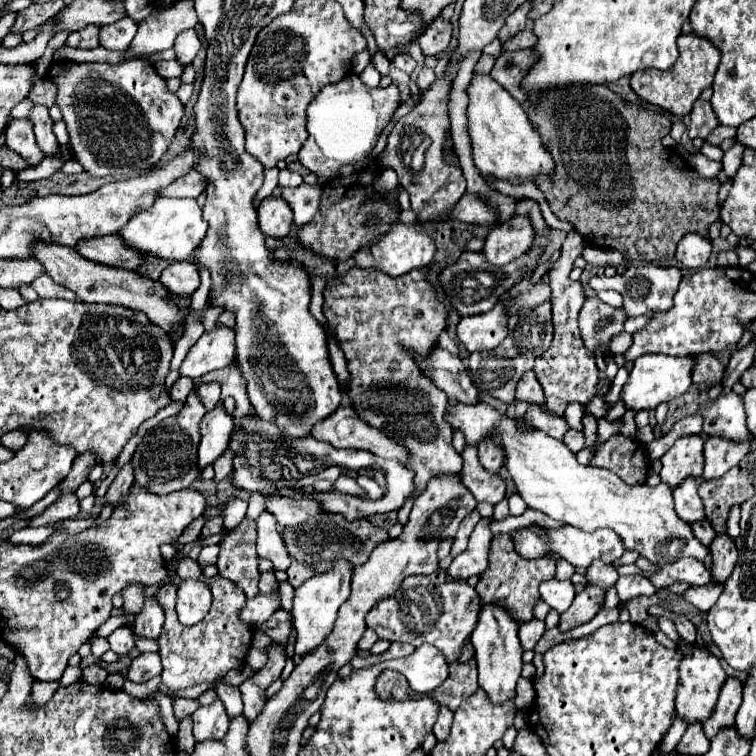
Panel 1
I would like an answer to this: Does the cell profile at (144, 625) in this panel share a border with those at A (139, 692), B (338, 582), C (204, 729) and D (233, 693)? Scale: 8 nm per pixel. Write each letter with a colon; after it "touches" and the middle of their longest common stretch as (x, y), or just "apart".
A: apart
B: apart
C: apart
D: apart

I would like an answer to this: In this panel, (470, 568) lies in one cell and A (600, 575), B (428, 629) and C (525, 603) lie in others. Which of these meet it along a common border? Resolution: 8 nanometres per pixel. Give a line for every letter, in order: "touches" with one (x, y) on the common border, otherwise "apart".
A: apart
B: touches (453, 577)
C: touches (489, 557)

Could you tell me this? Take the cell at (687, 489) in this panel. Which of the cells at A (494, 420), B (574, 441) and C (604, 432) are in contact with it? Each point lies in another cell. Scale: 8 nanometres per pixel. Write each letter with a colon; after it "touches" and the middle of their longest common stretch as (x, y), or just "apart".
A: touches (675, 509)
B: apart
C: apart

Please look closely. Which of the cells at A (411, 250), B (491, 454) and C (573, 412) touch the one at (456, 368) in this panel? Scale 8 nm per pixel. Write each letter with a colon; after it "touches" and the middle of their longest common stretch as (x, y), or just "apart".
A: apart
B: apart
C: apart

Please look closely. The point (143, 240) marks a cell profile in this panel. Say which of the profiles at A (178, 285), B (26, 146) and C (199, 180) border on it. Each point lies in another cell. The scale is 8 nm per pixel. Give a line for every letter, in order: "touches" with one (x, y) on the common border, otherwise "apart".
A: touches (181, 260)
B: apart
C: touches (175, 197)

